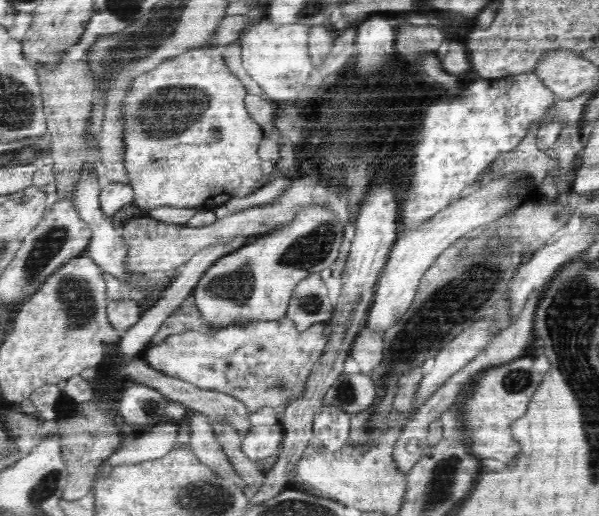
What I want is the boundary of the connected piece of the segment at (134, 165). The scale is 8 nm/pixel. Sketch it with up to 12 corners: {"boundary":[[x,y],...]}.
{"boundary":[[222,50],[138,76],[133,203],[210,210],[263,176]]}

